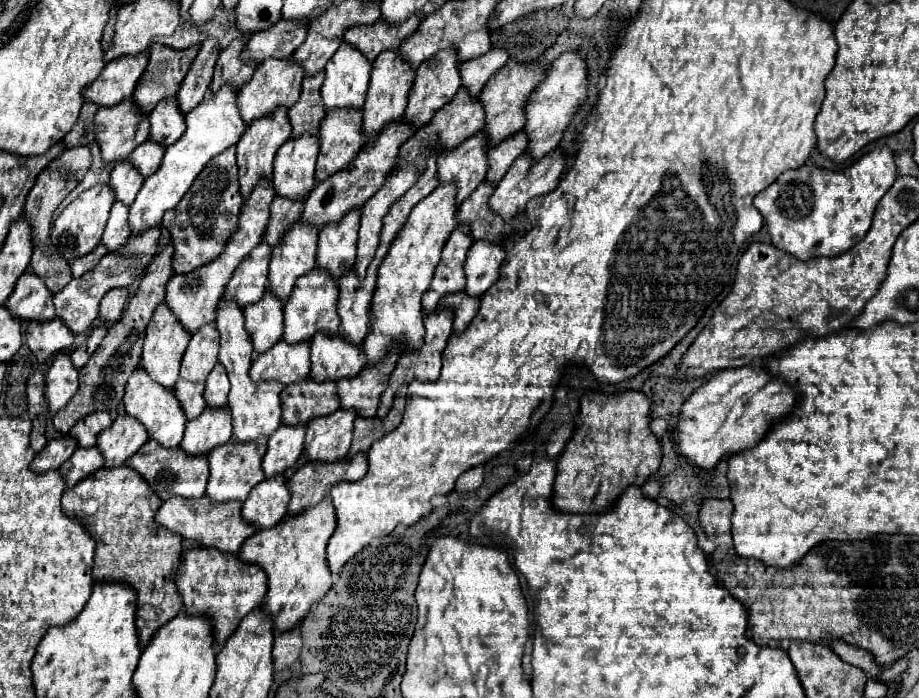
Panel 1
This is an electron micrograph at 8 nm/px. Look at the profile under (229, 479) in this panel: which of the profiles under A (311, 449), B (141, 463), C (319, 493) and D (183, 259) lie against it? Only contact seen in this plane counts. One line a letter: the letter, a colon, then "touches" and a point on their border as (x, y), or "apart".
A: apart
B: touches (208, 474)
C: apart
D: apart

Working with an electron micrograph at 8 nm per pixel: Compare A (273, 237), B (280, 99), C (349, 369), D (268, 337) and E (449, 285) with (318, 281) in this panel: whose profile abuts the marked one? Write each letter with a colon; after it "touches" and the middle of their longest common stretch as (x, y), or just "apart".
A: apart
B: apart
C: touches (325, 334)
D: touches (282, 321)
E: apart

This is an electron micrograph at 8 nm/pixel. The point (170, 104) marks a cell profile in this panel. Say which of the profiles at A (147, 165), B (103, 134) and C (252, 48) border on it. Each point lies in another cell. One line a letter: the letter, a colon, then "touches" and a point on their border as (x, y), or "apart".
A: touches (156, 142)
B: touches (148, 125)
C: apart

